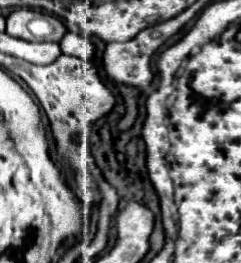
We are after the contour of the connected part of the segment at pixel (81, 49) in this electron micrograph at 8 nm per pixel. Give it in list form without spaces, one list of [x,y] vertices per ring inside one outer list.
[[[68,32],[62,42],[60,42],[60,48],[64,54],[68,56],[78,56],[82,60],[92,60],[94,58],[94,46],[82,36],[82,34],[74,34],[74,32]]]

